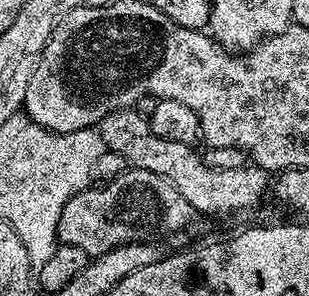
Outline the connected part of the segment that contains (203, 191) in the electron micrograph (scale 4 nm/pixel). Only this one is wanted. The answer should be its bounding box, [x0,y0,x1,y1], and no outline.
[98,109,270,215]

